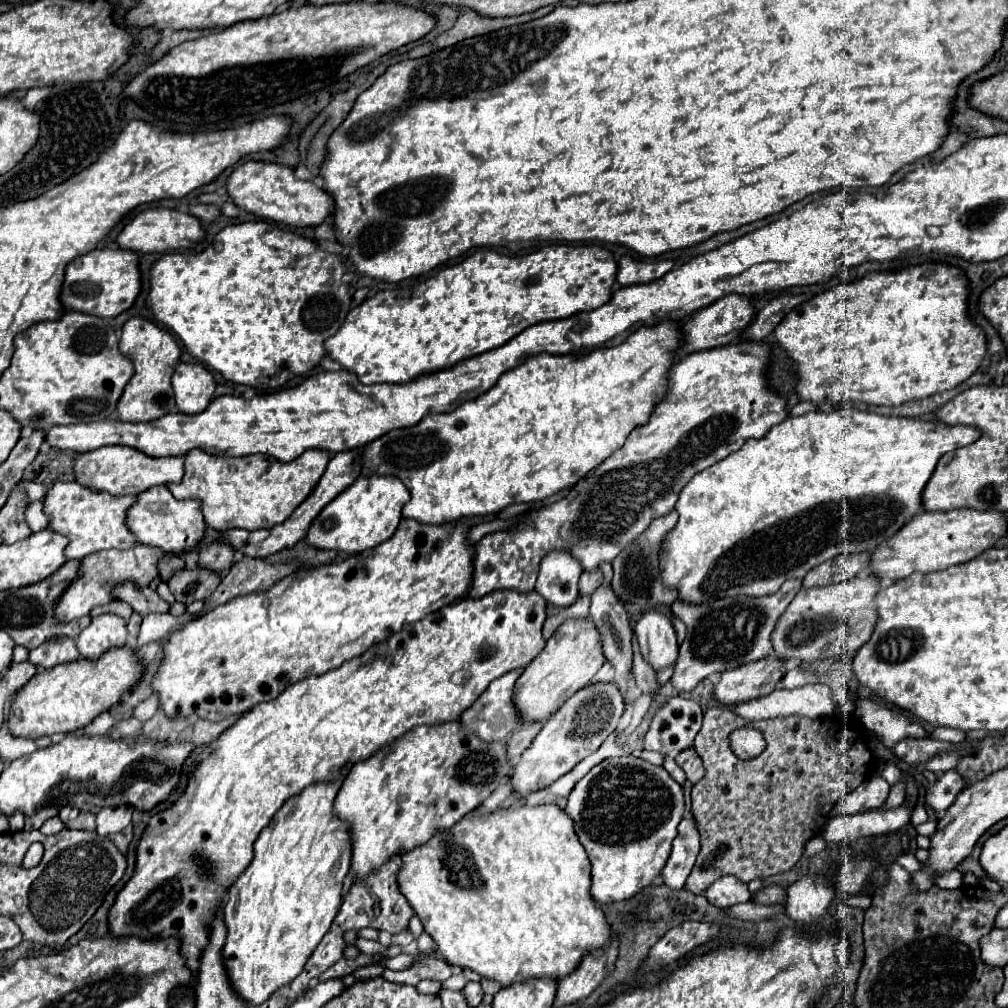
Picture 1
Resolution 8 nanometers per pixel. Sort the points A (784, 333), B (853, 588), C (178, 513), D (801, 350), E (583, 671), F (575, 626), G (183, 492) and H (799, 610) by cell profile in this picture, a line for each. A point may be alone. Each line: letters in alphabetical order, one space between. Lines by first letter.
A D
B H
C
E F
G

